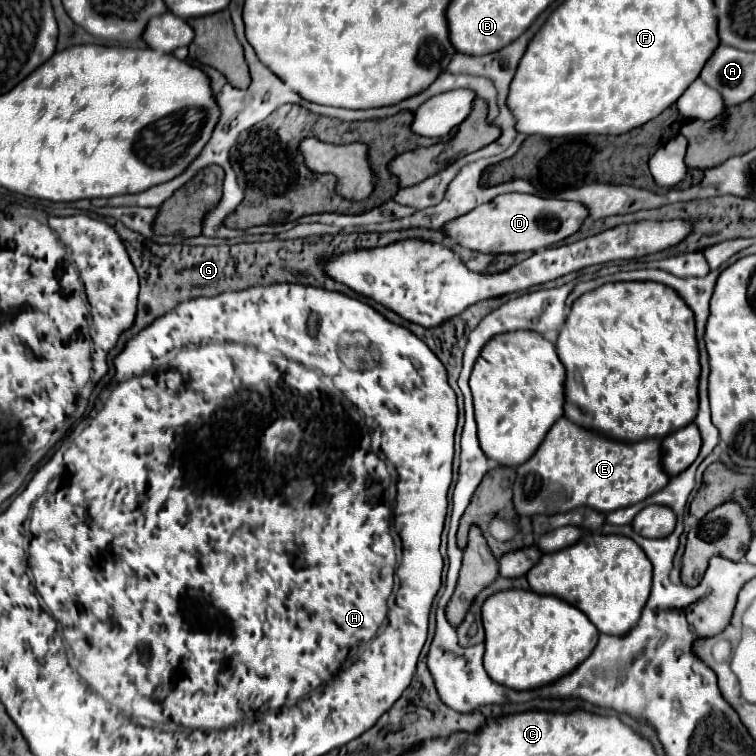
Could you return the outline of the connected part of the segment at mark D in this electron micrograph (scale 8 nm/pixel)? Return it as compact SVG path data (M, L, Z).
M501 194L477 206L469 214L445 224L445 232L461 246L479 252L537 252L575 234L589 218L589 210L579 202L541 198L533 194Z

